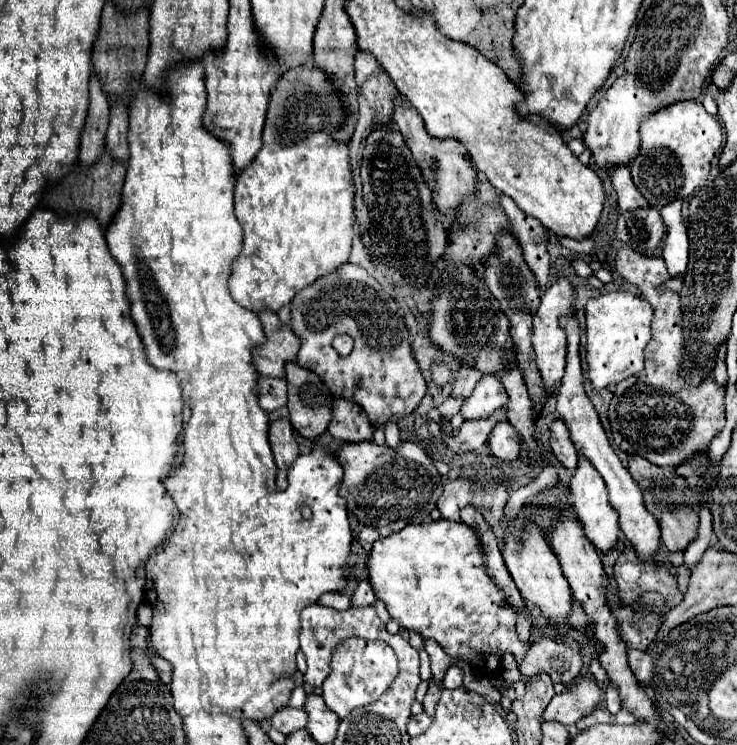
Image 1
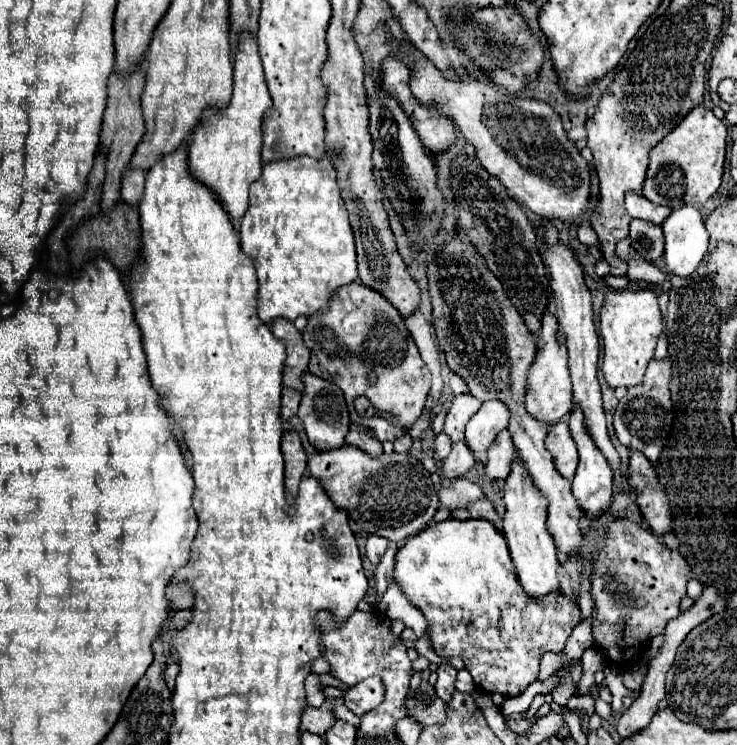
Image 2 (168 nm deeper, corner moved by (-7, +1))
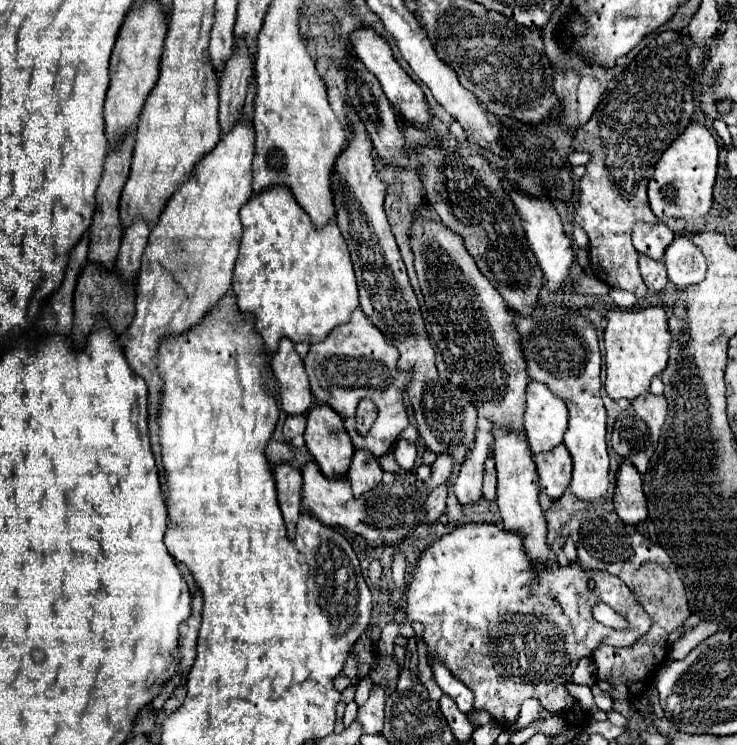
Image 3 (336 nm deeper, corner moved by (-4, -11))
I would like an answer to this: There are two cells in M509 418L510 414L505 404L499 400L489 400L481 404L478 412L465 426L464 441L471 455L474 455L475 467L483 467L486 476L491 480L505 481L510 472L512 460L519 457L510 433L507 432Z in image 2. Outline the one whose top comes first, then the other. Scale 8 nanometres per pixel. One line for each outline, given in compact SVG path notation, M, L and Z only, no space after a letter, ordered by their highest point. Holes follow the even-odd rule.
M489 400L481 404L478 412L468 421L464 441L471 455L474 455L475 467L484 467L488 447L500 431L507 429L509 418L505 404L499 400Z
M504 429L498 433L493 444L488 447L483 470L491 480L505 481L510 472L512 460L517 457L519 457L519 453L511 440L510 433Z

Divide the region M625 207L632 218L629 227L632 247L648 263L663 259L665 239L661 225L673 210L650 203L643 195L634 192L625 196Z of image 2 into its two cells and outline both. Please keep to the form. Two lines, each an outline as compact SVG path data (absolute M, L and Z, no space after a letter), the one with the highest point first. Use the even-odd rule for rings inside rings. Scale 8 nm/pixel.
M628 192L625 196L625 207L632 219L645 220L656 226L661 226L663 220L673 212L671 208L650 203L643 195L634 192Z
M632 219L629 227L629 240L632 247L648 263L663 259L665 239L661 226L646 223L645 220Z

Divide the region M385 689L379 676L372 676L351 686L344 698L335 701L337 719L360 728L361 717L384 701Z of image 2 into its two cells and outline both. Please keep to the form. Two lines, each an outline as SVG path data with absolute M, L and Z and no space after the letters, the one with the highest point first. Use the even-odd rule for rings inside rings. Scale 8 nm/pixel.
M372 676L351 686L344 693L344 705L355 716L365 716L370 710L377 708L384 701L385 689L379 676Z
M342 698L335 701L335 713L337 719L347 722L348 725L360 728L361 717L355 716L354 713L350 713L348 708L344 705L344 700Z

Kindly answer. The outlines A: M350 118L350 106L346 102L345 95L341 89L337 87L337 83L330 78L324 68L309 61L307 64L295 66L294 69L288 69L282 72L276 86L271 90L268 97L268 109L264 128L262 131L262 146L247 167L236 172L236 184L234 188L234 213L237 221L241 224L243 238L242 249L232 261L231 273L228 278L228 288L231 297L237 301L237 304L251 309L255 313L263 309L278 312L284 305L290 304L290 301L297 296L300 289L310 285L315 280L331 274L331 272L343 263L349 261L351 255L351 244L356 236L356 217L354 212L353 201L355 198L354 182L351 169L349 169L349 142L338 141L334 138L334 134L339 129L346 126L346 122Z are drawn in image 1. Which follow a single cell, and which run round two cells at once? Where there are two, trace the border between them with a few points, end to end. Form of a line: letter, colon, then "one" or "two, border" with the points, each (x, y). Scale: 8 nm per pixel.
A: one

